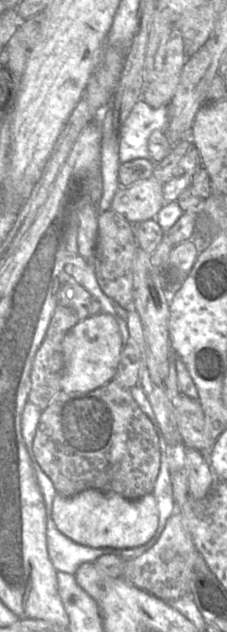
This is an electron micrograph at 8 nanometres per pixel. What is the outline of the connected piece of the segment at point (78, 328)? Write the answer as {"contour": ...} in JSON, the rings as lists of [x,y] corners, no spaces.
{"contour":[[[107,313],[90,315],[73,326],[62,340],[63,372],[61,389],[64,392],[89,392],[114,379],[123,348],[119,326],[116,320]]]}

